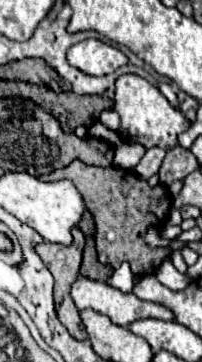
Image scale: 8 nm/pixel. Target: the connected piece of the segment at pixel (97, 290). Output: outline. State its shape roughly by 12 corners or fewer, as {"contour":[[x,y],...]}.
{"contour":[[80,277],[72,285],[79,311],[90,307],[116,325],[174,315],[122,293]]}

